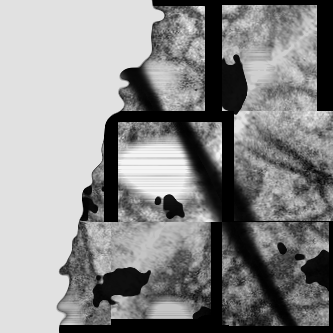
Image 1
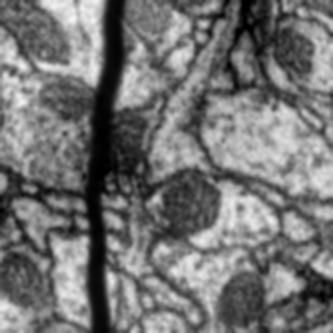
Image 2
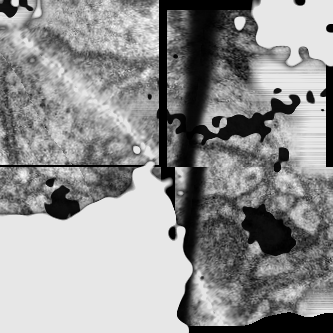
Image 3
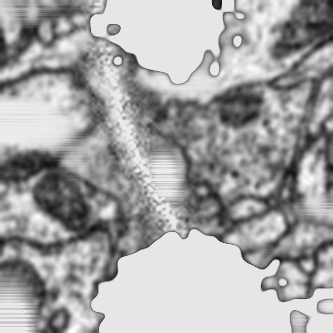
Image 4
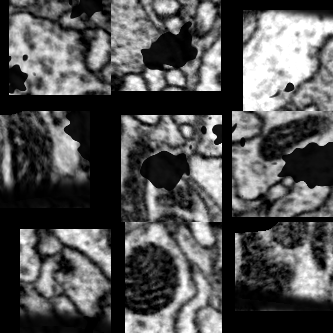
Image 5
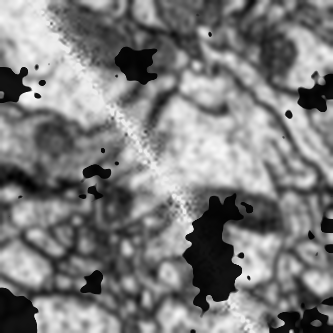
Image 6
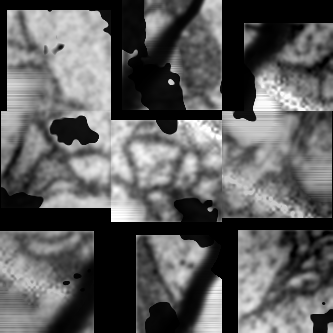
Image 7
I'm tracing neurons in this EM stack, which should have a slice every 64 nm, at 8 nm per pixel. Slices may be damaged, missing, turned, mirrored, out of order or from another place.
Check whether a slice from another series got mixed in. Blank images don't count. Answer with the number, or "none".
5

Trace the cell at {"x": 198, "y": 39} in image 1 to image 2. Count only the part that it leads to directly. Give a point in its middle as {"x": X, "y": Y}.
{"x": 181, "y": 59}

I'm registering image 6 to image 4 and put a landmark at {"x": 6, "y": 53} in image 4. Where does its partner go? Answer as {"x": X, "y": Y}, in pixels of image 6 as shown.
{"x": 259, "y": 64}

